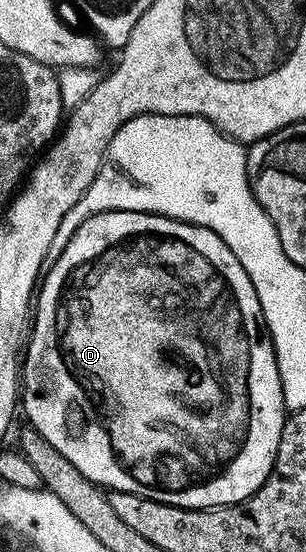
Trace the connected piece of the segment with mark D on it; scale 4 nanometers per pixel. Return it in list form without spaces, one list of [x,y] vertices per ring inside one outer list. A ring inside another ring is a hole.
[[[116,208],[116,209],[114,209],[114,210],[104,210],[104,211],[103,211],[103,213],[101,213],[101,214],[95,214],[95,215],[94,215],[94,216],[93,216],[93,217],[92,217],[92,218],[90,218],[90,219],[89,219],[89,220],[85,220],[85,221],[84,221],[84,222],[83,222],[83,223],[82,223],[82,224],[80,224],[80,225],[79,225],[79,226],[78,226],[78,227],[77,227],[77,229],[75,229],[75,231],[74,231],[74,232],[73,232],[73,236],[72,236],[72,237],[71,237],[71,238],[68,238],[68,240],[67,240],[67,244],[66,244],[66,246],[64,246],[64,247],[63,247],[63,250],[62,250],[62,252],[60,252],[60,253],[59,253],[59,254],[58,254],[58,256],[57,256],[57,257],[56,257],[56,258],[55,258],[55,259],[54,259],[54,261],[52,261],[52,262],[51,262],[51,263],[50,263],[50,266],[49,266],[49,269],[48,269],[48,270],[47,270],[47,271],[46,271],[46,273],[44,273],[44,274],[43,274],[43,275],[42,275],[42,278],[41,278],[41,285],[40,285],[40,286],[39,286],[39,287],[38,287],[38,290],[37,290],[37,301],[36,301],[36,302],[35,302],[35,303],[34,303],[34,306],[33,306],[33,325],[32,325],[32,327],[31,327],[31,333],[30,333],[30,335],[29,335],[29,337],[28,337],[28,340],[27,340],[27,345],[26,345],[26,347],[25,347],[25,357],[24,357],[24,358],[23,358],[23,359],[22,359],[22,362],[21,362],[21,390],[22,390],[22,394],[21,394],[21,410],[22,410],[22,413],[23,413],[23,410],[24,410],[24,412],[25,412],[25,413],[27,413],[27,418],[28,418],[28,420],[29,420],[29,421],[31,421],[31,422],[28,422],[28,423],[30,423],[30,425],[31,425],[31,426],[32,426],[32,427],[33,427],[33,428],[34,428],[34,430],[35,430],[35,431],[36,431],[36,432],[37,432],[37,433],[39,433],[39,434],[40,434],[40,435],[41,435],[41,436],[45,436],[45,440],[49,440],[49,444],[53,444],[53,448],[57,448],[57,452],[61,452],[61,456],[65,456],[65,460],[69,460],[69,464],[73,464],[73,468],[77,468],[77,472],[81,472],[81,476],[85,476],[85,477],[86,477],[86,478],[87,478],[87,479],[88,479],[88,480],[89,480],[89,481],[90,481],[90,482],[94,482],[94,483],[95,483],[95,485],[96,485],[96,486],[98,486],[98,487],[100,487],[100,488],[106,488],[106,489],[107,489],[107,490],[108,490],[108,491],[113,491],[113,490],[120,490],[120,491],[121,491],[121,492],[133,492],[133,493],[134,493],[134,494],[136,494],[136,495],[137,495],[137,496],[145,496],[145,497],[146,497],[146,498],[152,498],[152,499],[153,499],[153,500],[157,500],[157,501],[158,501],[158,502],[164,502],[164,503],[165,503],[165,504],[169,504],[169,505],[170,505],[170,506],[184,506],[184,507],[185,507],[185,508],[189,508],[189,509],[190,509],[190,510],[206,510],[206,509],[208,509],[208,508],[210,508],[210,507],[212,507],[212,506],[232,506],[232,504],[233,504],[233,503],[235,503],[235,502],[243,502],[243,501],[244,501],[244,500],[245,500],[245,499],[247,499],[247,498],[251,498],[251,497],[253,497],[253,495],[255,495],[255,493],[257,493],[257,492],[258,492],[258,490],[260,490],[260,488],[261,488],[261,487],[262,487],[262,486],[263,486],[263,485],[264,485],[264,484],[265,484],[265,480],[266,480],[266,479],[267,479],[267,477],[268,477],[268,476],[269,476],[269,472],[270,472],[270,471],[271,471],[271,469],[272,469],[272,468],[273,468],[273,464],[274,464],[274,463],[275,463],[275,457],[276,457],[276,456],[277,456],[277,444],[278,444],[278,443],[279,443],[279,441],[280,441],[280,440],[281,440],[281,428],[282,428],[282,427],[283,427],[283,423],[284,423],[284,421],[285,421],[285,407],[284,407],[284,404],[283,404],[283,389],[282,389],[282,388],[281,388],[281,376],[280,376],[280,375],[279,375],[279,369],[278,369],[278,368],[277,368],[277,360],[276,360],[276,359],[275,359],[275,346],[274,346],[274,345],[273,345],[273,344],[272,344],[272,342],[271,342],[271,335],[270,335],[270,334],[268,334],[268,332],[267,332],[267,323],[266,323],[266,322],[264,322],[264,321],[263,321],[263,309],[262,309],[262,308],[261,308],[261,304],[260,304],[260,303],[259,303],[259,297],[258,297],[258,296],[257,296],[257,292],[256,292],[256,291],[255,291],[255,289],[254,289],[254,288],[253,288],[253,284],[252,284],[252,283],[251,283],[251,281],[250,281],[250,280],[249,280],[249,276],[248,276],[248,275],[247,275],[247,273],[246,273],[246,272],[245,272],[245,268],[241,268],[241,264],[240,264],[240,263],[239,263],[239,261],[238,261],[238,260],[237,260],[237,256],[233,256],[233,254],[232,254],[232,253],[231,253],[231,250],[230,250],[230,249],[229,249],[229,247],[227,247],[227,245],[226,245],[226,244],[225,244],[225,240],[221,240],[221,236],[217,236],[217,235],[216,235],[216,234],[215,234],[215,233],[214,233],[214,232],[212,232],[212,230],[210,230],[210,229],[209,229],[209,228],[205,228],[205,227],[204,227],[204,226],[194,226],[194,224],[193,224],[193,223],[192,223],[192,222],[182,222],[182,221],[181,221],[181,220],[177,220],[177,219],[176,219],[176,218],[167,218],[167,217],[166,217],[166,216],[164,216],[164,214],[146,214],[146,213],[145,213],[145,212],[137,212],[137,211],[136,211],[136,210],[128,210],[128,209],[126,209],[126,208]],[[237,394],[241,394],[241,398],[245,398],[245,406],[239,406],[239,404],[237,404],[237,402],[235,402],[235,398],[237,398]],[[213,396],[215,396],[215,398],[219,398],[219,396],[221,396],[221,398],[229,398],[229,400],[225,400],[225,402],[217,402],[217,400],[215,400],[215,402],[213,402]]]

